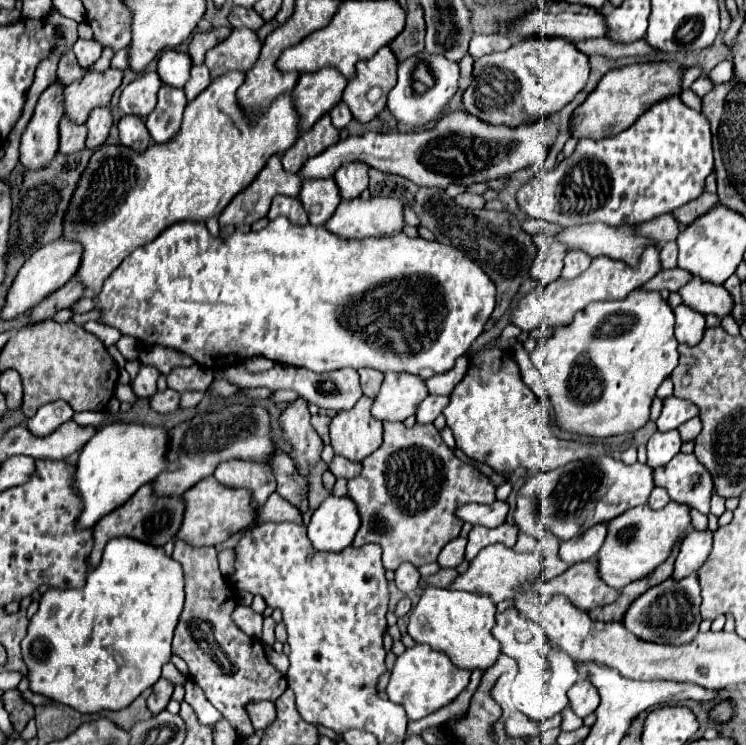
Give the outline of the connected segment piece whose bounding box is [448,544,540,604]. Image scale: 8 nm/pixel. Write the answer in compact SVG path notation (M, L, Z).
M494 544L488 548L482 548L482 552L470 562L470 568L460 574L448 588L450 590L464 590L472 594L490 596L494 604L512 598L516 592L514 588L524 584L528 586L536 576L540 576L540 568L536 568L536 558L532 554L518 554L512 548L504 548L502 544Z

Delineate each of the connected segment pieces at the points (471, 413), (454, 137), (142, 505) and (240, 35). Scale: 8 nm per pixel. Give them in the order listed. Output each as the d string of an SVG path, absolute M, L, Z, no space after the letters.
M492 348L482 350L470 360L466 376L450 394L450 404L442 410L446 426L452 430L458 448L494 468L496 472L514 472L516 468L548 472L556 470L580 456L608 454L608 448L594 444L562 442L550 434L548 412L538 404L532 390L520 378L520 368L510 352Z
M466 112L444 114L434 128L412 134L378 134L366 132L340 140L320 156L308 160L300 170L300 178L332 178L334 172L350 162L364 162L386 174L396 174L412 180L418 186L432 186L446 190L450 184L476 184L494 178L504 178L530 164L544 162L548 150L558 136L558 114L548 116L536 124L520 128L490 126Z
M144 484L126 504L122 504L120 508L116 508L108 516L104 516L94 526L94 550L92 550L92 556L90 556L90 568L96 568L100 564L104 546L112 538L128 536L128 538L140 540L144 544L164 546L168 540L176 538L176 534L182 526L182 518L184 518L184 500L182 500L182 496L160 496L158 498L154 494L152 484Z
M250 28L232 30L232 34L220 42L216 48L212 48L204 64L210 68L210 74L214 78L232 72L232 70L250 70L262 50L262 40L256 36Z

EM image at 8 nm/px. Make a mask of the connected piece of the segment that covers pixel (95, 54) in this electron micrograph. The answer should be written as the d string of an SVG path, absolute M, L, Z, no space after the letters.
M76 40L74 54L82 68L90 68L100 58L102 46L96 40Z

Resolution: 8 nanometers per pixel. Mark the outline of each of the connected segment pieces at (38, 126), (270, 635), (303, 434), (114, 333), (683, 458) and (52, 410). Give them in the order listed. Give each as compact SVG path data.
M50 84L38 98L34 116L22 134L20 162L24 168L44 168L58 152L58 122L64 116L64 86Z
M264 618L264 626L262 626L262 642L268 644L268 646L272 646L272 644L276 642L276 638L274 638L274 626L276 626L276 622L274 622L272 618Z
M298 398L280 416L282 436L292 444L294 462L302 476L306 476L308 468L320 460L320 452L324 448L320 436L316 434L316 430L310 424L310 412L306 406L308 406L308 402Z
M88 321L83 328L94 334L106 347L114 345L122 336L116 328L100 324L96 321Z
M676 454L666 466L654 470L654 486L668 492L670 500L692 506L702 514L710 512L712 476L694 454Z
M64 400L52 402L52 404L44 404L32 418L28 418L24 422L24 426L28 428L28 432L32 436L44 438L48 434L52 434L60 424L68 422L74 416L72 408L68 408L68 404L64 404Z

